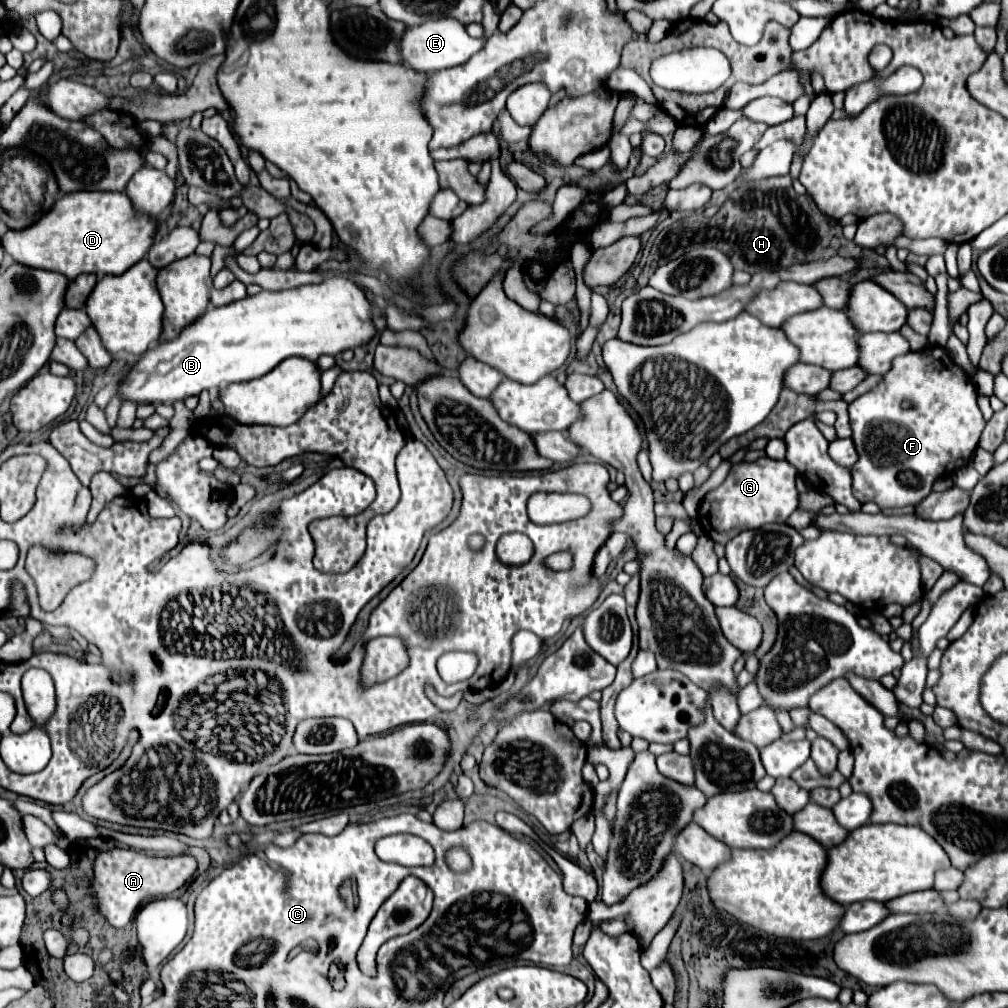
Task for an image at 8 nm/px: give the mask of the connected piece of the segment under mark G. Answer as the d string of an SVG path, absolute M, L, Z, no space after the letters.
M764 456L756 462L740 462L732 466L728 478L704 496L698 520L702 520L702 528L714 542L726 544L748 528L754 530L768 522L784 522L798 508L798 496L796 468L786 460L772 460Z

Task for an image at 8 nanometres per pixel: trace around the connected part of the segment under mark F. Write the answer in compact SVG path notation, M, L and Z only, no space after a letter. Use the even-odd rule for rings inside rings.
M940 346L896 358L884 380L848 406L852 440L860 454L852 466L852 490L860 504L876 502L882 508L918 504L932 492L936 478L966 466L986 424L976 396L972 380ZM902 400L910 400L914 408L902 410Z

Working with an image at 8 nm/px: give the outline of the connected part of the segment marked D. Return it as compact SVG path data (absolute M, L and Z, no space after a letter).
M70 192L64 194L62 198L56 200L50 212L46 212L34 226L26 230L10 230L2 236L2 246L4 250L20 264L32 266L32 268L42 268L50 272L64 274L66 278L74 280L80 274L96 274L96 276L106 276L106 274L124 274L128 268L132 268L136 262L146 258L148 250L154 246L160 234L160 224L158 218L150 214L138 212L126 192Z

